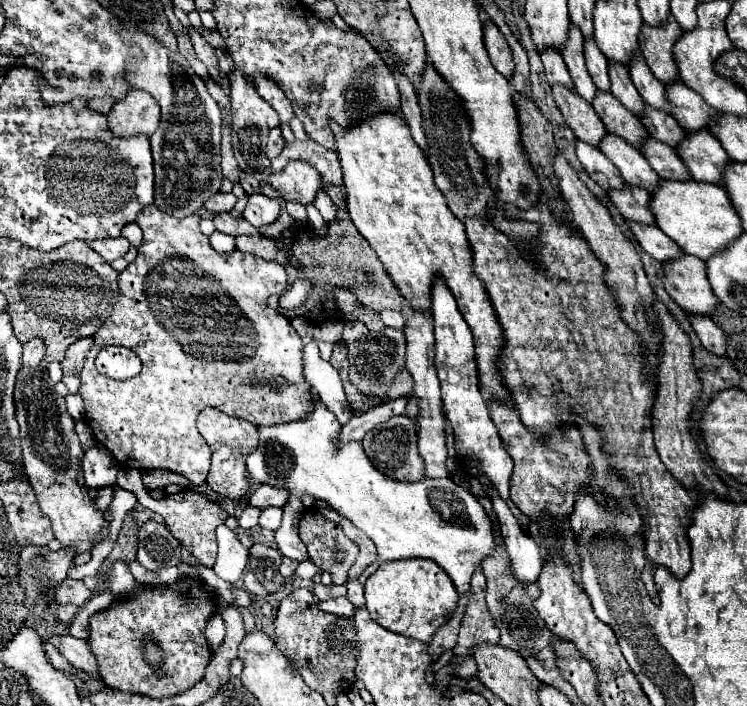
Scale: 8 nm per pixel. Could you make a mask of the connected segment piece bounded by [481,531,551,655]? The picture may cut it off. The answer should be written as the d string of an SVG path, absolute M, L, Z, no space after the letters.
M495 531L495 547L493 553L489 553L481 569L487 577L487 607L495 619L495 625L501 629L501 639L499 645L505 645L509 649L515 649L517 653L537 653L539 649L549 645L551 631L539 621L539 613L533 609L533 599L540 595L537 583L524 585L519 583L511 571L511 561L507 557L507 549L503 543L503 535Z

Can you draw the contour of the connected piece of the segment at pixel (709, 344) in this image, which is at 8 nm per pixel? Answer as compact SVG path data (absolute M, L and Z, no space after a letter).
M691 315L689 319L691 319L691 325L693 325L695 333L701 337L703 347L709 353L717 353L717 355L727 353L727 337L715 321L711 321L709 317L695 317L695 315Z

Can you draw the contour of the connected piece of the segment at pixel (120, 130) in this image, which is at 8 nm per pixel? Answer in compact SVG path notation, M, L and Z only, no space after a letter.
M131 89L127 97L111 107L109 113L109 129L117 137L129 135L151 135L161 121L159 103L151 97L151 93L141 89Z

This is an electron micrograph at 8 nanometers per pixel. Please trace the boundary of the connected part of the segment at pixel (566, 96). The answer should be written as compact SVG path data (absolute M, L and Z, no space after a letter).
M559 85L553 87L553 97L559 111L565 117L565 123L573 129L577 139L593 147L599 147L603 137L607 135L607 129L603 121L599 121L593 105L587 103L583 97L579 97L575 91Z

